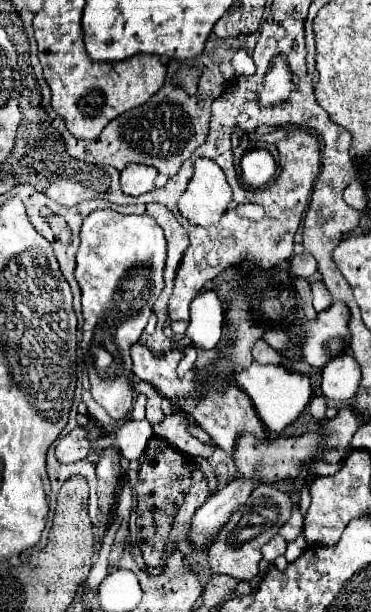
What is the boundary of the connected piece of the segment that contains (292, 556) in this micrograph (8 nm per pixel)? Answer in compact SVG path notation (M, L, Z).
M297 536L293 542L289 542L289 544L287 544L287 552L285 552L287 562L297 560L297 558L305 552L305 548L307 548L307 542L305 542L305 538L303 538L303 536Z

